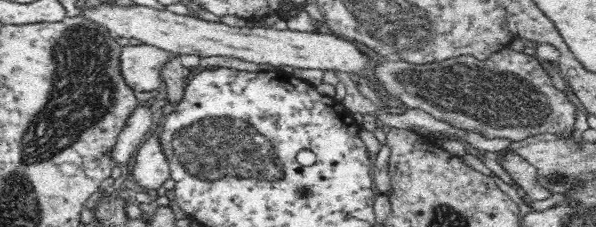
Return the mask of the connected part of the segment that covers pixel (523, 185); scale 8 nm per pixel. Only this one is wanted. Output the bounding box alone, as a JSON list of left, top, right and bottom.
[492,148,551,200]

